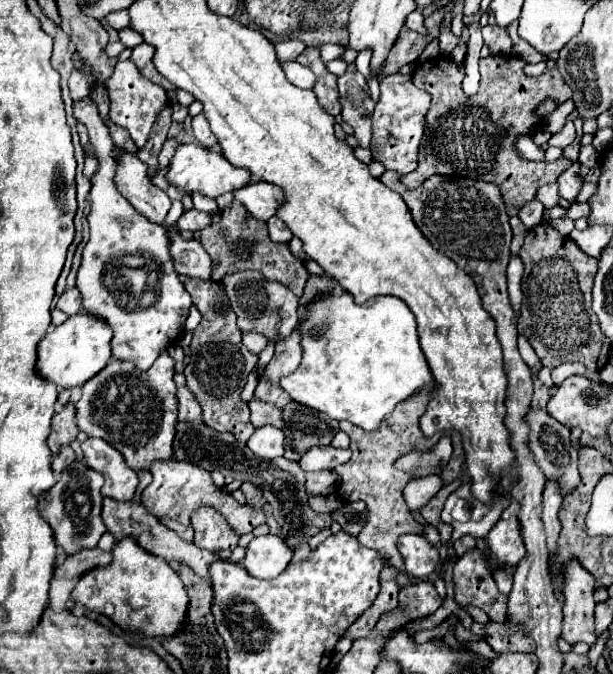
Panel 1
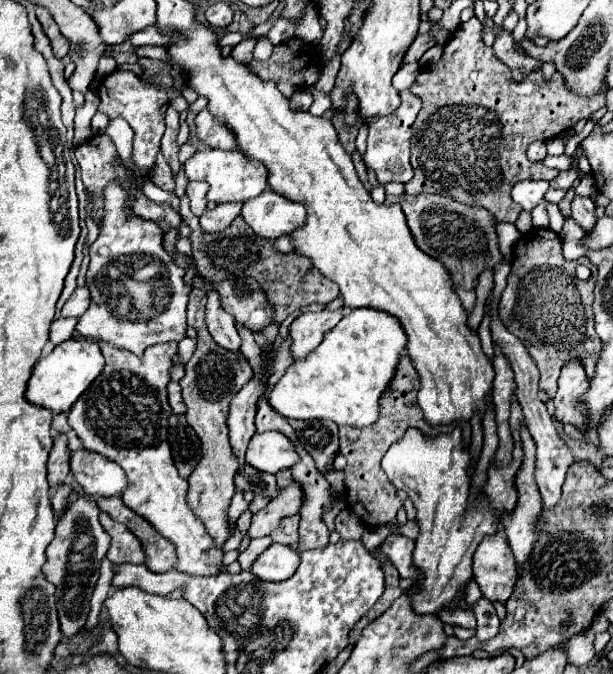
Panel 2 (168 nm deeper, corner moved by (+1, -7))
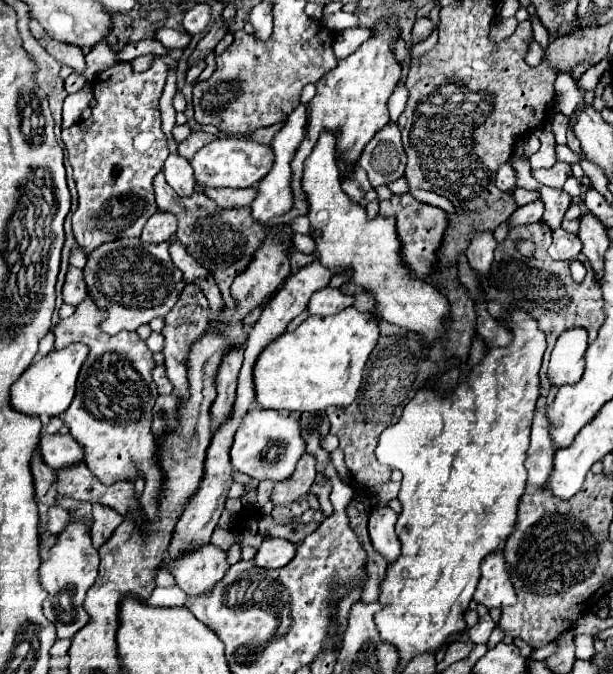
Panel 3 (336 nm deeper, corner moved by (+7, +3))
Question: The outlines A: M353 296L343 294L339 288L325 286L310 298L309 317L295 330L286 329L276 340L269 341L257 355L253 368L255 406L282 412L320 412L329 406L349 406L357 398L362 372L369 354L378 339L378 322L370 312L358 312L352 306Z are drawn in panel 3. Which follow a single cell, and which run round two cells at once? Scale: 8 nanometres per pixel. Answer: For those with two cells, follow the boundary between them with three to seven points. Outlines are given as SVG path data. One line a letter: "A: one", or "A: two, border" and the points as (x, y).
A: two, border (351, 306), (348, 305), (328, 315), (310, 315)

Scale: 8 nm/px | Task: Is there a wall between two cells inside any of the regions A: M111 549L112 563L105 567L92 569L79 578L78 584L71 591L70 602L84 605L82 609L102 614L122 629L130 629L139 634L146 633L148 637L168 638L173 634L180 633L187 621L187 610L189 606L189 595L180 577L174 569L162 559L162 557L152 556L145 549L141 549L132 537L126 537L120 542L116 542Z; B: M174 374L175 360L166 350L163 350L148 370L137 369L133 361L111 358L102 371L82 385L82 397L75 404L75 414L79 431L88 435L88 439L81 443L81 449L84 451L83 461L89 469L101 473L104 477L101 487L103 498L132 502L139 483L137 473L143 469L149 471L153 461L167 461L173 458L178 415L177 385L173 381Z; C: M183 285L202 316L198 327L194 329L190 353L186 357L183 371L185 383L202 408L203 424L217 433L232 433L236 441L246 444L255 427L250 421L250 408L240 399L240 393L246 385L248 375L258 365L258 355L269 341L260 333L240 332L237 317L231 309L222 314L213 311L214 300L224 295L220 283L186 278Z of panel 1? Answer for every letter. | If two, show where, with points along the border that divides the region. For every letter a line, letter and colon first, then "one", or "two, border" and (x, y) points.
A: one
B: two, border (88, 438), (99, 437), (111, 444), (136, 473)
C: two, border (241, 332), (240, 340), (257, 355)

